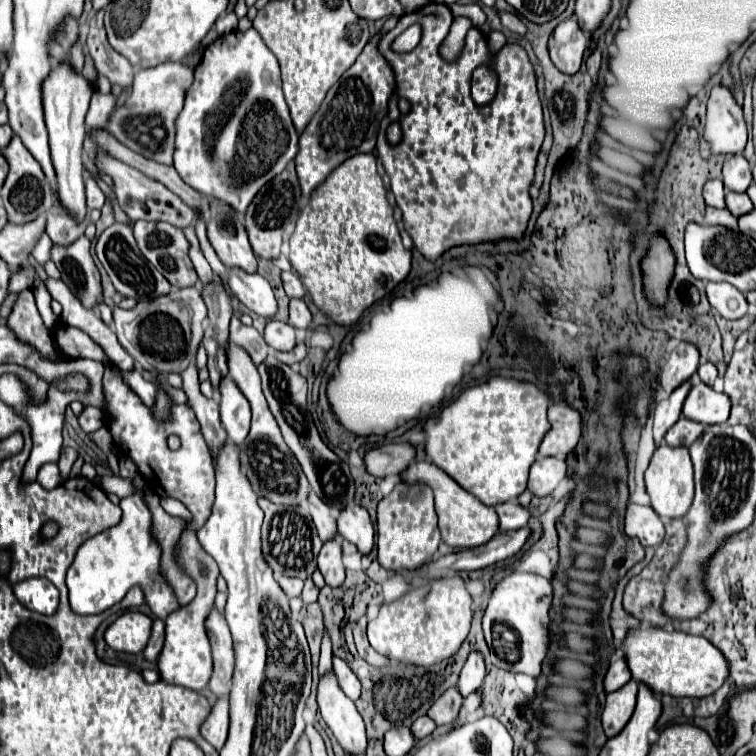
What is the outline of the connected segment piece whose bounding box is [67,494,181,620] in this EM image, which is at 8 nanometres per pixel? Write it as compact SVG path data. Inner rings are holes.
M137 494L123 498L123 518L117 526L89 538L77 550L75 562L67 572L69 602L77 614L99 614L117 604L131 586L141 586L146 604L155 617L165 620L171 612L181 608L171 584L161 574L161 546L151 532L151 512Z

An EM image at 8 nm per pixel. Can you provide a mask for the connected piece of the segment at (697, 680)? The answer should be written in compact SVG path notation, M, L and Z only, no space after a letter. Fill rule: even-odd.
M659 626L651 628L631 628L621 644L627 668L631 678L639 684L645 684L655 694L669 696L693 696L703 698L713 694L729 676L729 664L725 656L709 644L703 636L693 636L677 630L665 630Z

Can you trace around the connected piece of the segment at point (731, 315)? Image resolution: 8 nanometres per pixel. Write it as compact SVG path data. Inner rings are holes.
M707 282L707 298L713 310L727 320L737 320L747 314L745 294L727 282Z

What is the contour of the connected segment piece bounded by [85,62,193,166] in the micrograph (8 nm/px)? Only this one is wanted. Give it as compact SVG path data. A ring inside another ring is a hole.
M165 62L155 68L139 70L135 74L133 92L123 106L115 108L117 98L113 94L101 94L99 90L95 90L85 122L89 128L105 128L121 144L139 152L141 156L171 166L175 118L183 108L185 90L191 86L191 82L193 82L193 68L187 68L183 62Z

